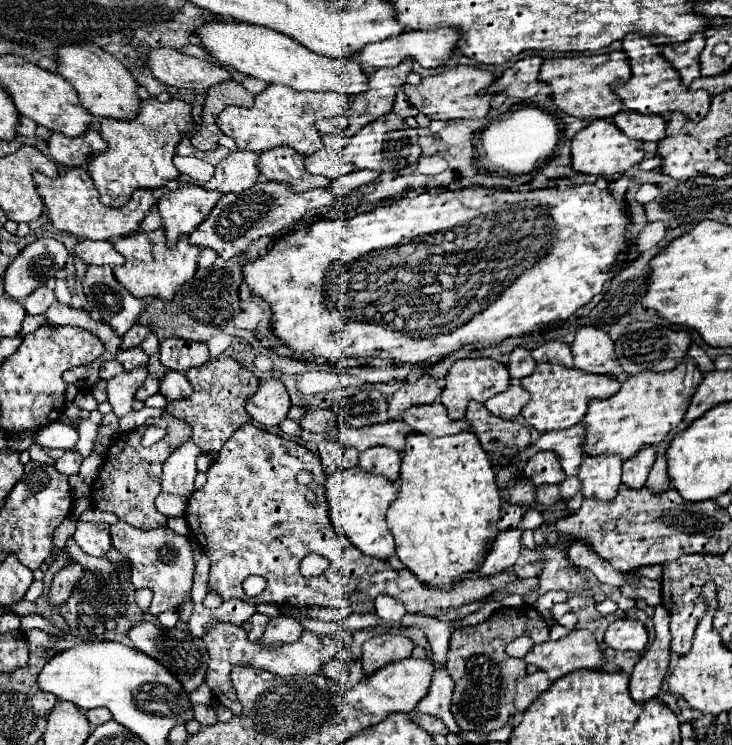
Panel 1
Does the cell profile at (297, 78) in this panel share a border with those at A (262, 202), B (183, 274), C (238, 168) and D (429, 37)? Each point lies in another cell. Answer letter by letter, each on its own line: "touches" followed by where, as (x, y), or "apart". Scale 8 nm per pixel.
A: apart
B: apart
C: apart
D: touches (357, 63)

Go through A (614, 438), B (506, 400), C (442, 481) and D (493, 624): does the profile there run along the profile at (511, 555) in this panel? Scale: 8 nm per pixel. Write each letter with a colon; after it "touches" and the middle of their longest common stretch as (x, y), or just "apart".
A: apart
B: apart
C: touches (489, 547)
D: apart

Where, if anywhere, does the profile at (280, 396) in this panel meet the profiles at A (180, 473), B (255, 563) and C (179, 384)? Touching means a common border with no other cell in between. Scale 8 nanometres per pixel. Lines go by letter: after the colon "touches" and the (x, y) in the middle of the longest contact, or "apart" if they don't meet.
A: apart
B: touches (259, 425)
C: apart

